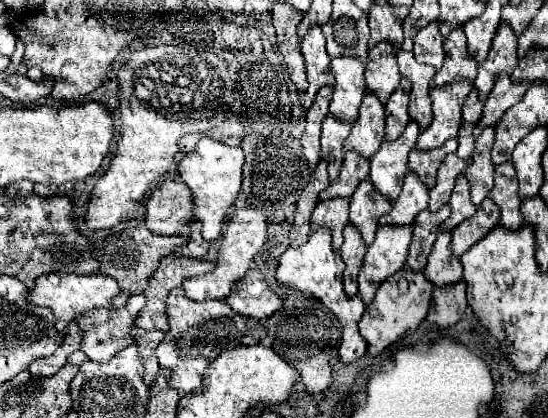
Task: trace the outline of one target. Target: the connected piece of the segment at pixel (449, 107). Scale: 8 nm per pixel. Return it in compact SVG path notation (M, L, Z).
M456 82L444 88L430 90L434 120L424 132L420 132L416 150L432 150L442 146L448 138L458 136L460 120L462 120L460 116L462 104L470 90L472 90L470 82Z

